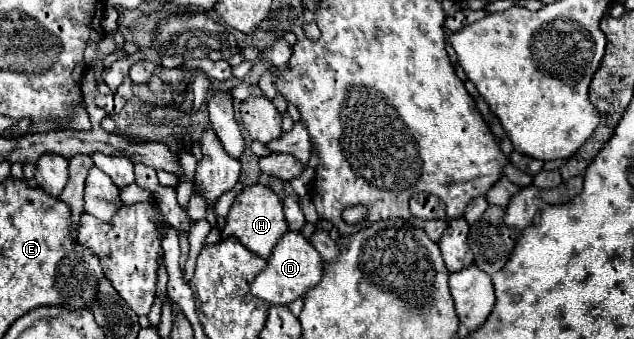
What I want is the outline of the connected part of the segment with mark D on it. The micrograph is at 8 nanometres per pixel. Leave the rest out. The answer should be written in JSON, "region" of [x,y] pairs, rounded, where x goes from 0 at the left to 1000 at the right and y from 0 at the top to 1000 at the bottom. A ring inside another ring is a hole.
{"region":[[[451,681],[445,705],[429,735],[429,752],[420,770],[420,794],[404,811],[397,829],[397,864],[407,882],[423,888],[426,900],[454,900],[467,876],[479,876],[479,864],[502,841],[508,823],[508,764],[502,740],[489,723],[489,711],[479,705],[470,681]]]}

